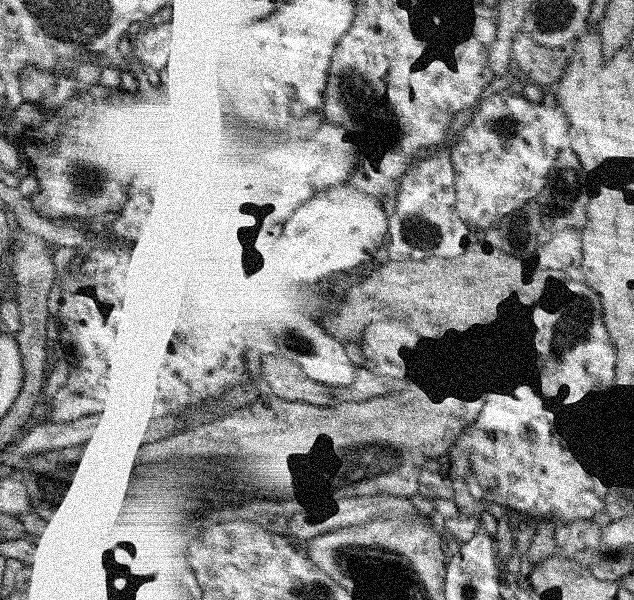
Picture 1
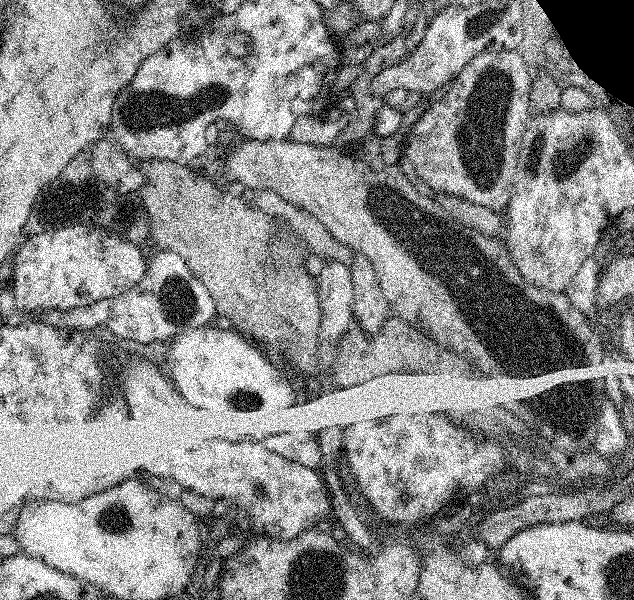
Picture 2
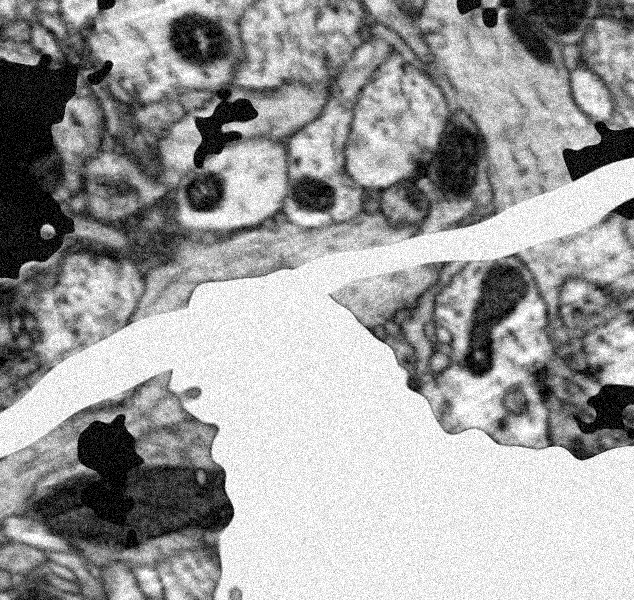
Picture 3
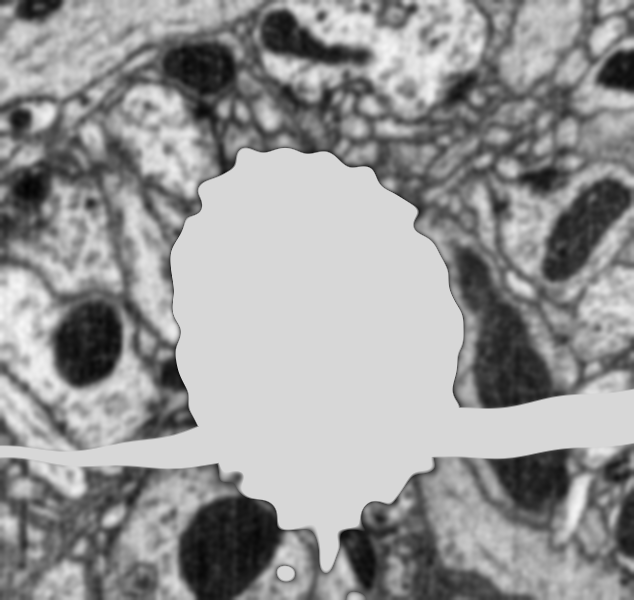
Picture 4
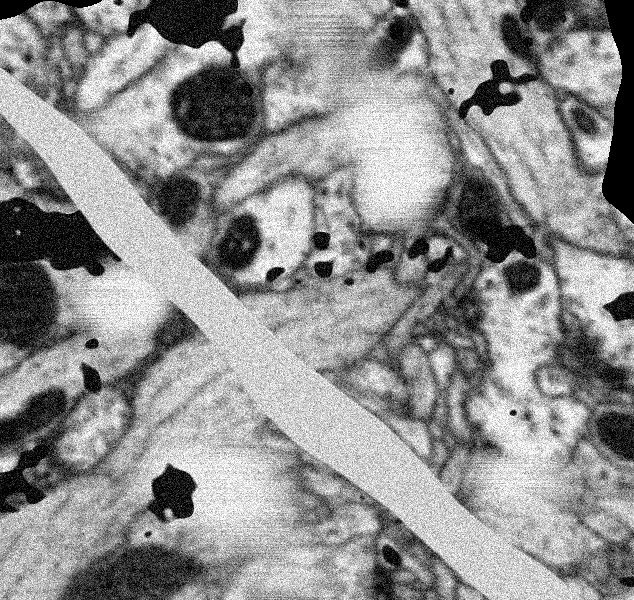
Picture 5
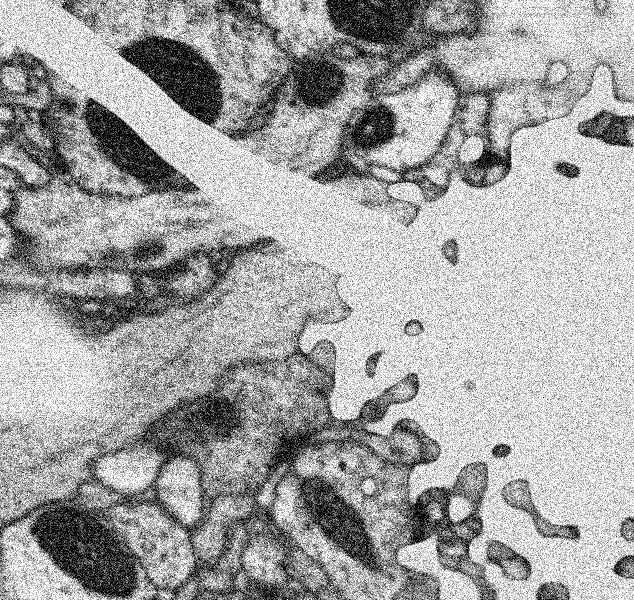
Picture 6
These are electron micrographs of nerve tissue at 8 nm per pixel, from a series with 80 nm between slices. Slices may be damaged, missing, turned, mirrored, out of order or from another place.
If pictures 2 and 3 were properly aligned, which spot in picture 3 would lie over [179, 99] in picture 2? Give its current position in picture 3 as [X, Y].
[494, 327]

